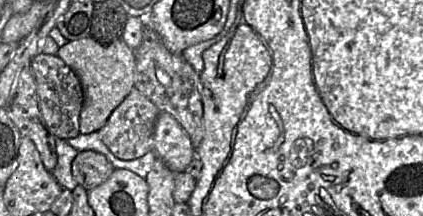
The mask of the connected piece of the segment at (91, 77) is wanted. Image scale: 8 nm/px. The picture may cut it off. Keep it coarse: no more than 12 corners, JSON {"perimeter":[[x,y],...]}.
{"perimeter":[[122,39],[71,40],[57,56],[81,82],[79,132],[99,131],[134,85]]}

